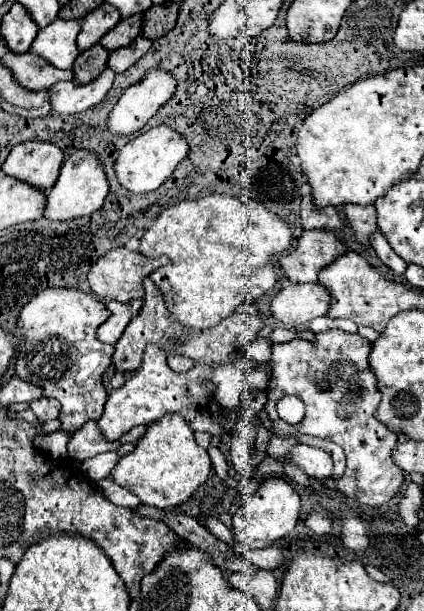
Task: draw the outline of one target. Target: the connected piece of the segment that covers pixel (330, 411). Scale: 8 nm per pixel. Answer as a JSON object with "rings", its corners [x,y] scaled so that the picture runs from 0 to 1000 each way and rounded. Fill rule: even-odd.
{"rings":[[[797,538],[745,545],[736,558],[693,555],[665,565],[642,565],[627,676],[660,712],[642,712],[632,745],[665,755],[670,745],[703,728],[703,722],[670,715],[689,705],[797,725],[816,741],[816,774],[797,787],[764,787],[769,797],[792,800],[844,823],[896,830],[948,804],[958,777],[929,761],[920,741],[939,725],[953,725],[958,715],[920,705],[882,682],[896,660],[896,640],[868,597],[873,571],[877,565],[849,548],[825,548]],[[665,646],[698,646],[717,656],[722,679],[703,696],[679,696],[656,682],[651,656]]]}

